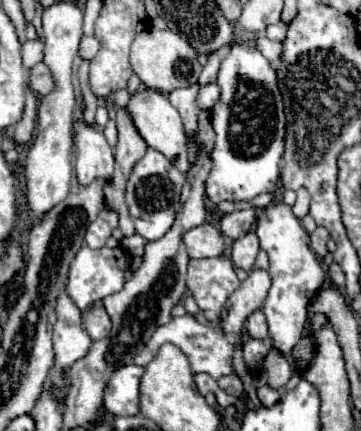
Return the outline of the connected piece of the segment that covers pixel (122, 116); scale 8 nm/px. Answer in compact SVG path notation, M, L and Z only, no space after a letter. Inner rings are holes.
M125 108L117 110L117 146L115 146L115 162L121 168L123 176L129 178L129 172L133 172L137 160L141 160L147 152L145 140L139 136L137 128L133 126L129 114Z

